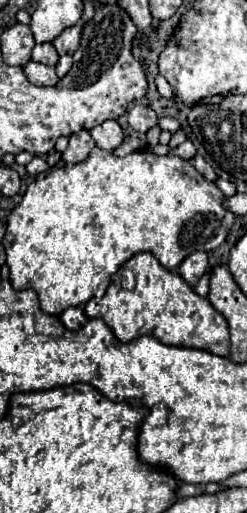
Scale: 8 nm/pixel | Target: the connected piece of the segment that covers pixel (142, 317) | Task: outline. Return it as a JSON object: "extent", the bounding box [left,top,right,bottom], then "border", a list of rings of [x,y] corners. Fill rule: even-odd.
{"extent":[84,252,230,356],"border":[[[150,252],[134,254],[119,271],[121,280],[120,272],[116,272],[104,296],[88,301],[84,312],[88,318],[102,318],[120,342],[130,342],[148,334],[168,346],[198,348],[218,356],[230,354],[226,318],[210,304],[208,298],[198,296],[180,274],[166,270]]]}

